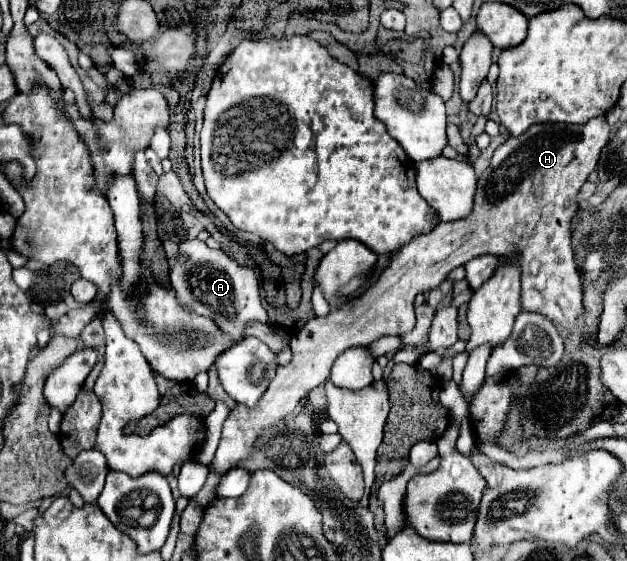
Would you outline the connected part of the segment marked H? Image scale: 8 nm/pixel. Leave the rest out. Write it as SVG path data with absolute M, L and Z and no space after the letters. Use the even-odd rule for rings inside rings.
M605 117L583 125L535 123L525 133L509 137L497 147L491 165L479 177L475 211L467 219L439 223L435 231L415 237L407 249L399 251L379 275L379 279L351 305L331 311L327 317L313 317L291 339L293 361L277 367L277 375L261 401L249 409L237 405L223 423L219 447L209 469L221 481L237 463L251 457L259 433L291 415L309 391L329 379L333 361L347 349L371 345L385 335L405 335L415 327L413 299L441 285L459 265L477 255L505 255L521 269L523 311L543 313L549 321L567 331L585 317L583 281L575 265L571 247L571 221L579 209L577 195L581 185L599 161L599 153L609 139Z

